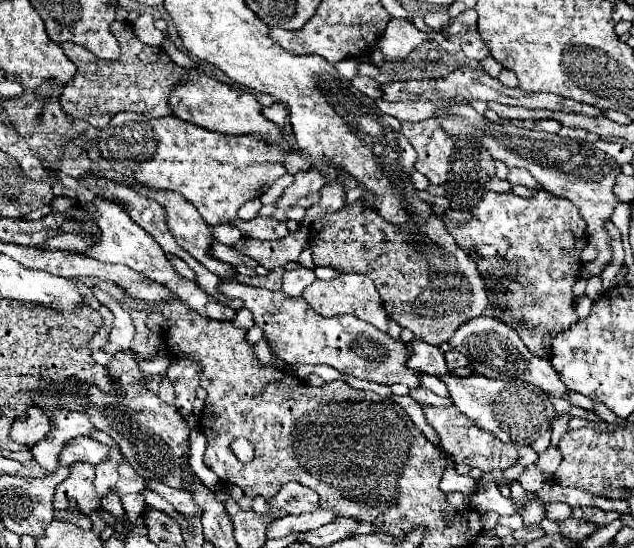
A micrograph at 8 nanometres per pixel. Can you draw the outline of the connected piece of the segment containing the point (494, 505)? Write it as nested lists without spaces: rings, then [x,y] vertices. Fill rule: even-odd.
[[[513,465],[507,471],[493,471],[493,473],[484,473],[483,477],[477,480],[478,491],[471,497],[471,505],[479,511],[495,511],[499,515],[515,515],[515,505],[511,499],[505,499],[499,493],[499,483],[501,479],[519,479],[523,473],[523,466]]]

